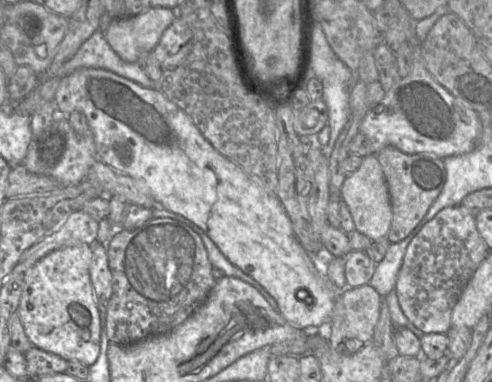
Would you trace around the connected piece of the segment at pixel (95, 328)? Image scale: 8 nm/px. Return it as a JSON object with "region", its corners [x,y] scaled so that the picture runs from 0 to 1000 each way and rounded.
{"region":[[[140,636],[98,662],[51,717],[35,809],[49,869],[69,908],[175,958],[187,955],[197,942],[205,885],[203,822],[183,733],[185,683],[187,649],[175,636]]]}

